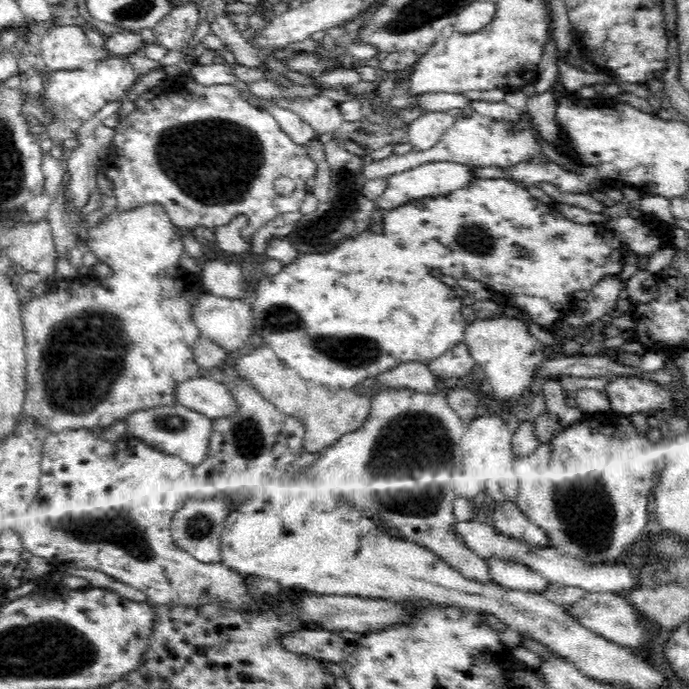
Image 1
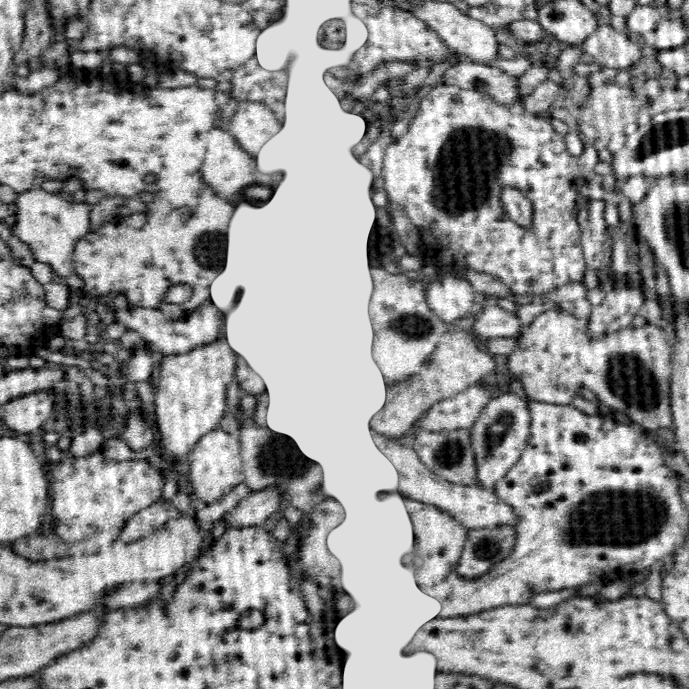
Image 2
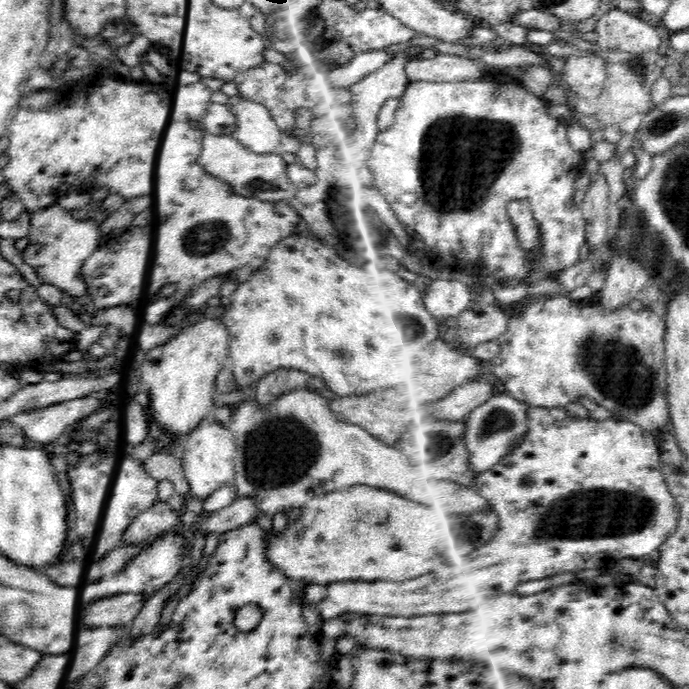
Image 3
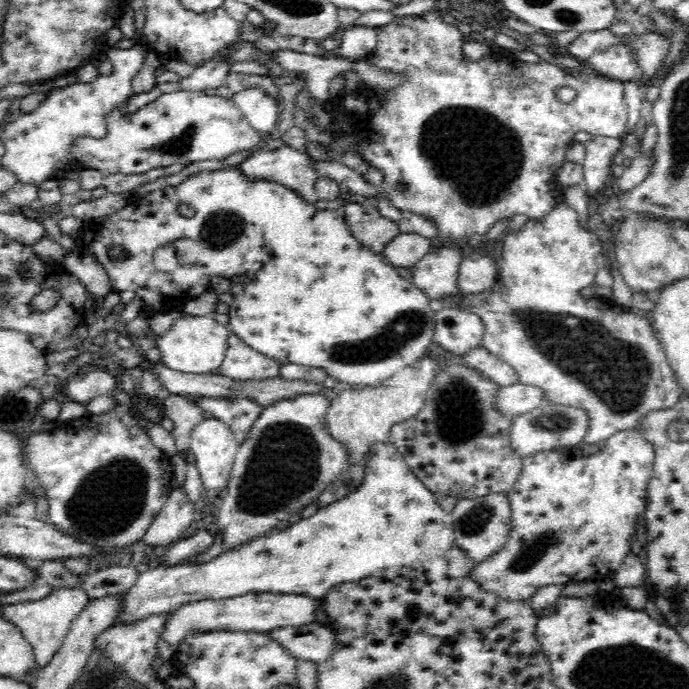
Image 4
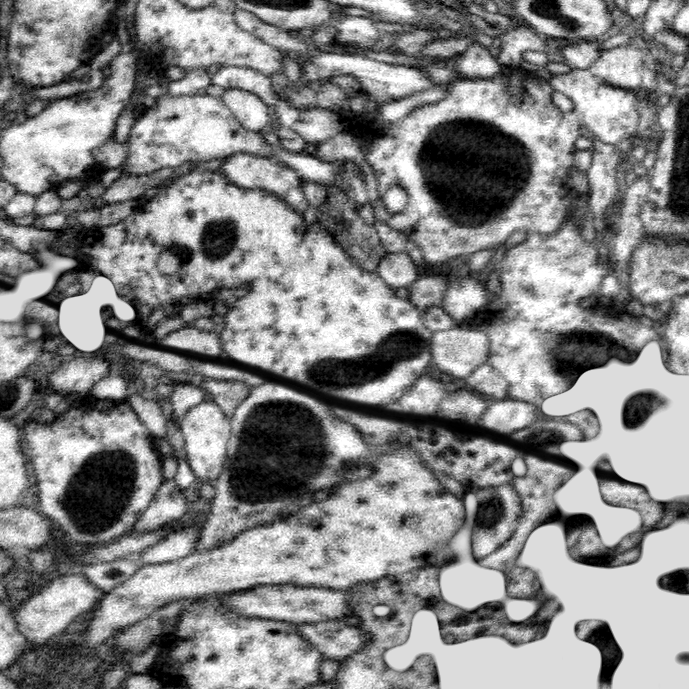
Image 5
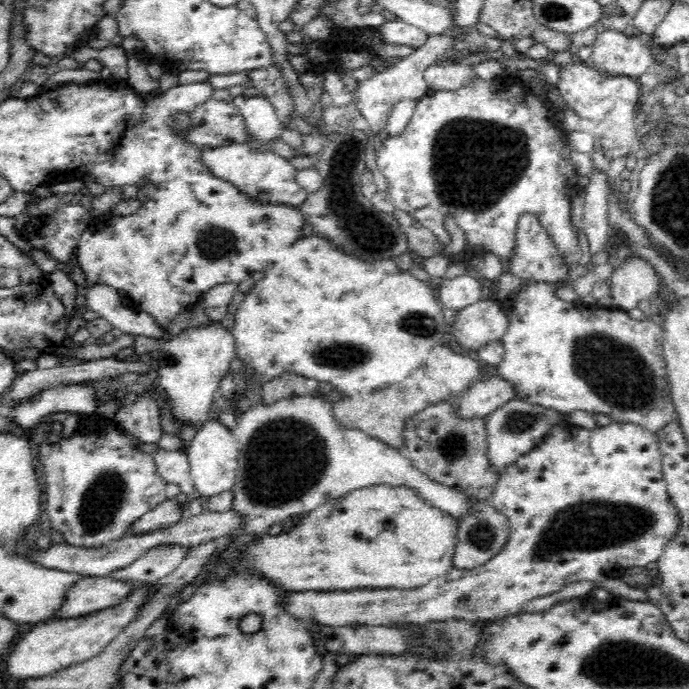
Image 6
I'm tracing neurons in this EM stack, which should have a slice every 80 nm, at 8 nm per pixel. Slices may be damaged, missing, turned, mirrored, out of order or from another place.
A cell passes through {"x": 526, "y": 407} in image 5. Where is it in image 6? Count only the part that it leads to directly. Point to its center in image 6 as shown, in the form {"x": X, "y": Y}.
{"x": 481, "y": 399}

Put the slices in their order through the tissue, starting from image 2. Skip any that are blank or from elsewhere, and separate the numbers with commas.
2, 3, 6, 1, 5, 4

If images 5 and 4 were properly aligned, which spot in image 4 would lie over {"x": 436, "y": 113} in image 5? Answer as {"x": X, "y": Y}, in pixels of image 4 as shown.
{"x": 434, "y": 105}

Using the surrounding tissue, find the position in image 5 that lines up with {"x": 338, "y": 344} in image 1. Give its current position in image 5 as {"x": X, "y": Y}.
{"x": 348, "y": 369}

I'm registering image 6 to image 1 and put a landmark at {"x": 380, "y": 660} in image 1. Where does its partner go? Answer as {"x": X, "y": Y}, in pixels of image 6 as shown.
{"x": 281, "y": 652}

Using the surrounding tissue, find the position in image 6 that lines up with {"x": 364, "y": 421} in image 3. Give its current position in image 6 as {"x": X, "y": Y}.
{"x": 372, "y": 421}

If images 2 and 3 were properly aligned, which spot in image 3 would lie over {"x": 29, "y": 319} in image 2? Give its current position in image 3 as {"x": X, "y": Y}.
{"x": 36, "y": 338}

